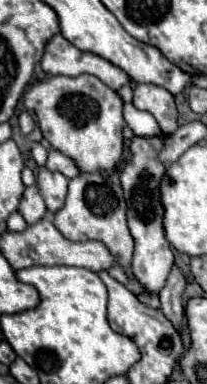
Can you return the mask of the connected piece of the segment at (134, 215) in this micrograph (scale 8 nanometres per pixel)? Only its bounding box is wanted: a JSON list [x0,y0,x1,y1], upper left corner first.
[121,136,173,294]

